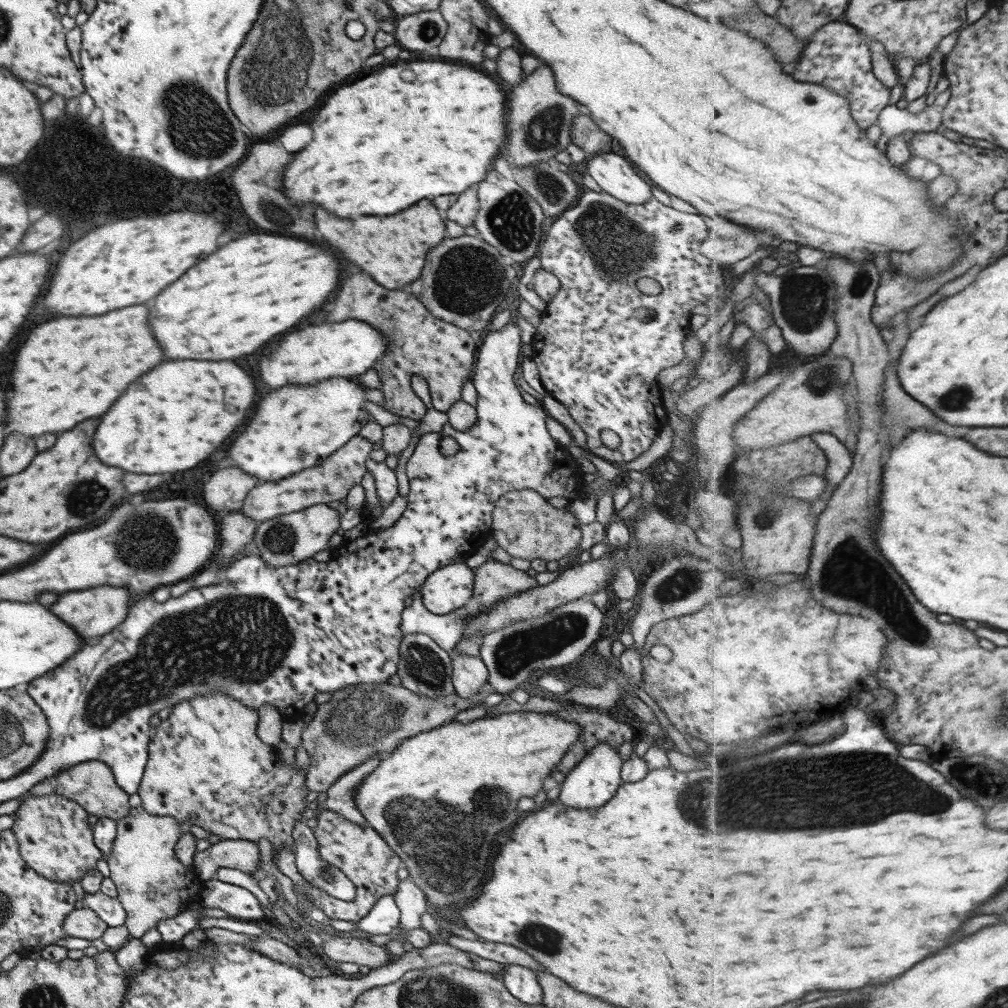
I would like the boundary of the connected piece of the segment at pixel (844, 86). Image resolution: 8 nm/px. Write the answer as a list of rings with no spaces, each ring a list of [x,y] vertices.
[[[832,22],[823,26],[804,48],[804,54],[794,70],[800,81],[822,83],[846,95],[853,106],[853,115],[865,131],[880,120],[882,110],[892,102],[892,88],[874,72],[873,50],[870,39],[860,27],[852,23]]]

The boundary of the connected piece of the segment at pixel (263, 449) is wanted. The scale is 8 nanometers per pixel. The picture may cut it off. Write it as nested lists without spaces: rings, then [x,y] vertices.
[[[352,377],[328,378],[316,386],[278,388],[260,400],[258,412],[254,410],[248,426],[228,446],[228,458],[260,482],[282,480],[316,466],[361,431],[358,415],[364,413],[365,393],[366,388]]]

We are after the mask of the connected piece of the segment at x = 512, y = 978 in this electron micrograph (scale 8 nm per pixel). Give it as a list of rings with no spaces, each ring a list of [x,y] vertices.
[[[506,964],[503,970],[502,982],[510,994],[528,1005],[543,1002],[542,986],[538,984],[538,976],[534,970],[518,964]]]

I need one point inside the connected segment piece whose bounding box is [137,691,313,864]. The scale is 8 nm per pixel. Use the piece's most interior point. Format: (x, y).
(206, 765)

